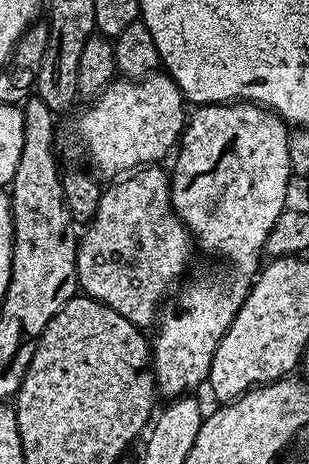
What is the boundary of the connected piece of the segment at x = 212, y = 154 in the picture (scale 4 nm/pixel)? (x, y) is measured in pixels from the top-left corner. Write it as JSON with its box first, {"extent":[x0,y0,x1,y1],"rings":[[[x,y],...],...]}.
{"extent":[150,101,293,397],"rings":[[[237,101],[234,103],[209,103],[207,105],[200,105],[195,108],[196,111],[191,112],[190,118],[187,120],[184,134],[178,144],[178,150],[175,152],[176,164],[170,167],[170,182],[172,184],[172,208],[176,210],[176,215],[183,221],[185,227],[188,228],[193,240],[204,251],[213,251],[216,255],[221,255],[222,258],[228,259],[228,263],[232,267],[236,267],[236,271],[240,275],[224,275],[220,279],[194,279],[188,282],[180,291],[175,292],[175,299],[171,303],[167,302],[160,311],[156,330],[158,335],[150,343],[150,350],[152,353],[152,373],[156,376],[156,390],[161,396],[167,397],[184,397],[195,389],[199,383],[203,384],[210,373],[210,365],[213,361],[213,353],[217,345],[227,333],[231,322],[235,319],[238,311],[242,307],[245,299],[249,293],[249,281],[244,274],[247,271],[255,272],[262,263],[262,252],[264,250],[264,242],[270,233],[270,229],[274,229],[274,221],[278,221],[278,217],[286,209],[284,203],[288,199],[288,178],[293,178],[293,171],[290,163],[290,154],[288,148],[288,138],[290,136],[289,128],[286,126],[283,119],[276,114],[275,111],[270,111],[266,107],[261,107],[254,103],[246,103]]]}

